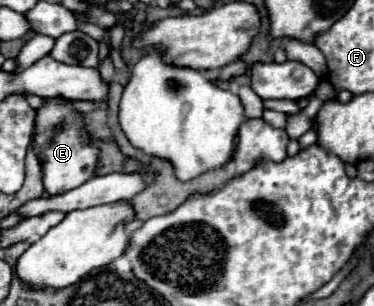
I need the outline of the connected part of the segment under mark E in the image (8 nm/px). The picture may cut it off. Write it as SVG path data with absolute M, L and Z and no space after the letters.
M50 97L36 109L32 151L42 165L42 183L50 195L60 195L80 187L96 175L98 147L92 145L84 127L84 115L64 97Z

